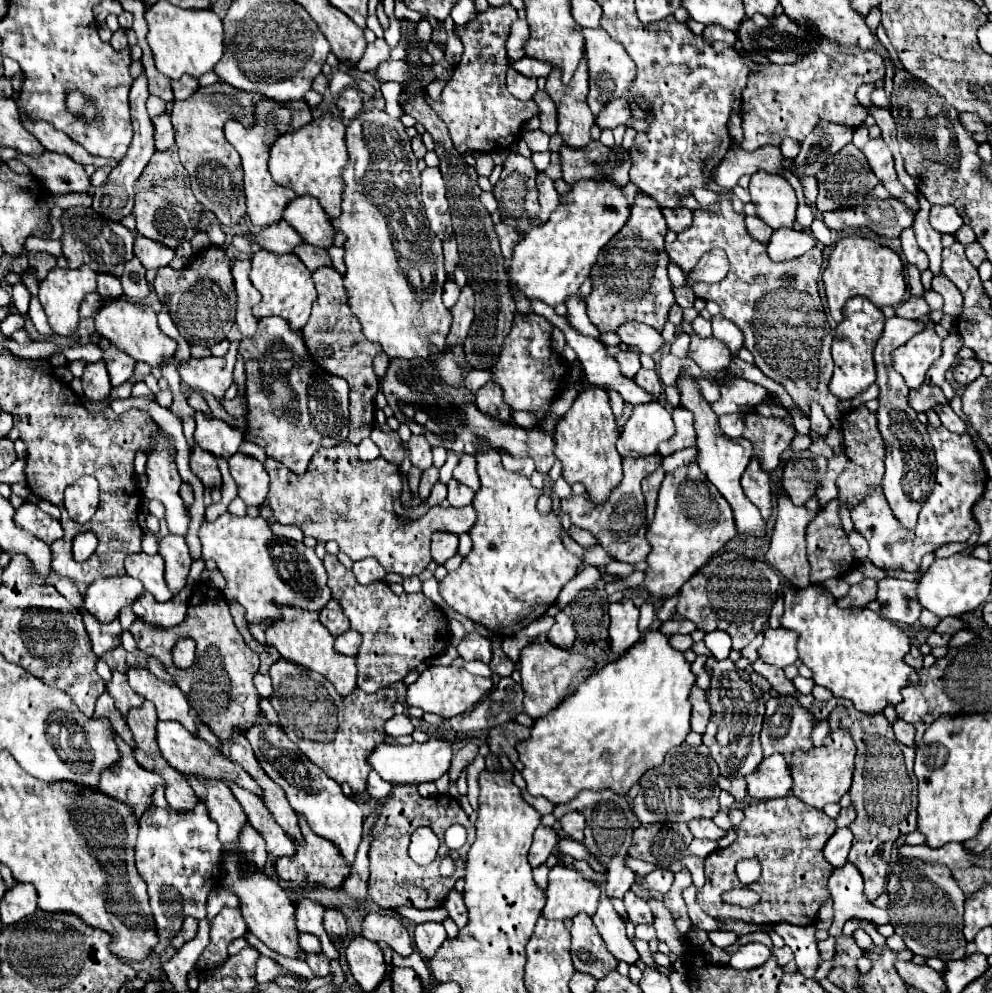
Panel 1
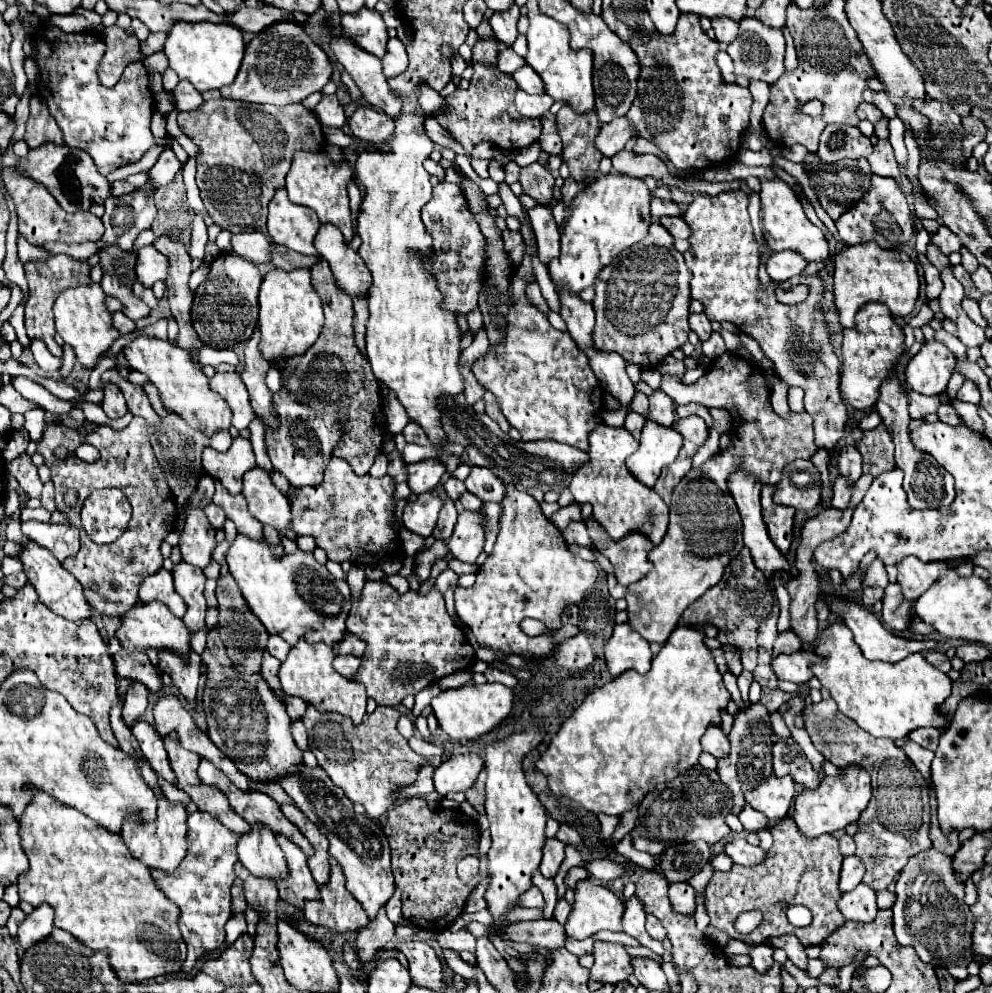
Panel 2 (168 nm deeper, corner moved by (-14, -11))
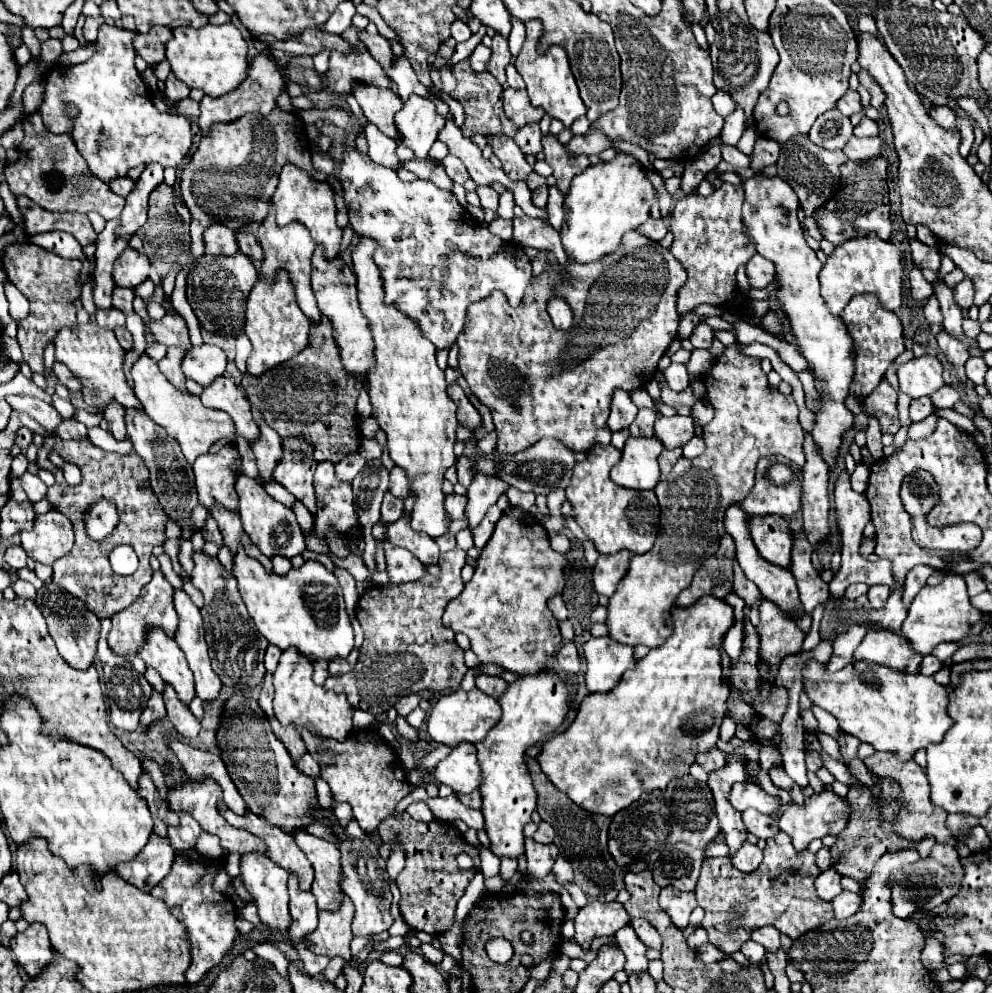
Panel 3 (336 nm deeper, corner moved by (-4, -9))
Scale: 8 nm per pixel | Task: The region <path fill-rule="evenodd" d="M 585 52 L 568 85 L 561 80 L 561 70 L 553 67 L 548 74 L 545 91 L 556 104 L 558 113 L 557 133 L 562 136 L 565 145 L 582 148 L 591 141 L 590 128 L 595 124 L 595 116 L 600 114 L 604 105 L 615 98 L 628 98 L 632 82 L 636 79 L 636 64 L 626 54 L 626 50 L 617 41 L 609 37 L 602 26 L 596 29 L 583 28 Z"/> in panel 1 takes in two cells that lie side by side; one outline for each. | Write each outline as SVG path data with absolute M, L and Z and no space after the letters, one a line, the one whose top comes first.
M602 26L596 29L583 28L582 36L585 41L586 60L589 67L589 93L587 103L594 116L600 114L604 105L615 98L628 98L632 82L636 79L636 64L631 57L626 54L626 50L617 41L609 37L608 32Z
M586 56L579 61L579 65L574 72L573 78L568 85L564 85L561 80L561 70L559 67L553 67L548 74L545 91L556 104L558 113L557 133L562 136L565 145L573 148L582 148L591 141L590 128L595 124L595 116L587 103L589 93L589 67Z

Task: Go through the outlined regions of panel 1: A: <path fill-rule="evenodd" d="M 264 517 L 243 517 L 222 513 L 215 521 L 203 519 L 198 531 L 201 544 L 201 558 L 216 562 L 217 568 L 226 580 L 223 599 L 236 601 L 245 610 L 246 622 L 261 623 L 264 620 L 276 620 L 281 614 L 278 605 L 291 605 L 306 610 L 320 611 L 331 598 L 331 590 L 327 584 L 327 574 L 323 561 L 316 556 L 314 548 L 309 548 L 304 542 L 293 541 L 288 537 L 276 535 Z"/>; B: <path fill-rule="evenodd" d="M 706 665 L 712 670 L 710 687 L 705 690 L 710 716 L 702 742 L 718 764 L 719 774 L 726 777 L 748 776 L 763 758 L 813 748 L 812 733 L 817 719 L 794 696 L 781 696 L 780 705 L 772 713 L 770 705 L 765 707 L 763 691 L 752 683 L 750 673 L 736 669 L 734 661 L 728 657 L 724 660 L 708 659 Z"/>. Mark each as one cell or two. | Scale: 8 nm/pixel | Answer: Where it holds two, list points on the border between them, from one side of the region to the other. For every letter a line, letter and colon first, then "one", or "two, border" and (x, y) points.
A: one
B: two, border (765, 707), (759, 732), (763, 757)

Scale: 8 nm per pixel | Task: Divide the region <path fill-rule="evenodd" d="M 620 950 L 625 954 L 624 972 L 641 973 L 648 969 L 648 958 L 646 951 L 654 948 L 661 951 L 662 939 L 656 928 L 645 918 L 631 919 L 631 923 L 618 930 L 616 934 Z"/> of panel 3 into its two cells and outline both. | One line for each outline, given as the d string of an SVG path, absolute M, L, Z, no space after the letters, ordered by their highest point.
M645 918L631 919L631 926L634 929L637 937L647 948L654 948L657 951L661 951L662 939L660 933L656 928L651 926L651 922L645 920Z
M631 923L618 930L614 937L616 937L620 950L625 954L624 972L626 975L646 971L649 965L646 951L649 948L637 937Z

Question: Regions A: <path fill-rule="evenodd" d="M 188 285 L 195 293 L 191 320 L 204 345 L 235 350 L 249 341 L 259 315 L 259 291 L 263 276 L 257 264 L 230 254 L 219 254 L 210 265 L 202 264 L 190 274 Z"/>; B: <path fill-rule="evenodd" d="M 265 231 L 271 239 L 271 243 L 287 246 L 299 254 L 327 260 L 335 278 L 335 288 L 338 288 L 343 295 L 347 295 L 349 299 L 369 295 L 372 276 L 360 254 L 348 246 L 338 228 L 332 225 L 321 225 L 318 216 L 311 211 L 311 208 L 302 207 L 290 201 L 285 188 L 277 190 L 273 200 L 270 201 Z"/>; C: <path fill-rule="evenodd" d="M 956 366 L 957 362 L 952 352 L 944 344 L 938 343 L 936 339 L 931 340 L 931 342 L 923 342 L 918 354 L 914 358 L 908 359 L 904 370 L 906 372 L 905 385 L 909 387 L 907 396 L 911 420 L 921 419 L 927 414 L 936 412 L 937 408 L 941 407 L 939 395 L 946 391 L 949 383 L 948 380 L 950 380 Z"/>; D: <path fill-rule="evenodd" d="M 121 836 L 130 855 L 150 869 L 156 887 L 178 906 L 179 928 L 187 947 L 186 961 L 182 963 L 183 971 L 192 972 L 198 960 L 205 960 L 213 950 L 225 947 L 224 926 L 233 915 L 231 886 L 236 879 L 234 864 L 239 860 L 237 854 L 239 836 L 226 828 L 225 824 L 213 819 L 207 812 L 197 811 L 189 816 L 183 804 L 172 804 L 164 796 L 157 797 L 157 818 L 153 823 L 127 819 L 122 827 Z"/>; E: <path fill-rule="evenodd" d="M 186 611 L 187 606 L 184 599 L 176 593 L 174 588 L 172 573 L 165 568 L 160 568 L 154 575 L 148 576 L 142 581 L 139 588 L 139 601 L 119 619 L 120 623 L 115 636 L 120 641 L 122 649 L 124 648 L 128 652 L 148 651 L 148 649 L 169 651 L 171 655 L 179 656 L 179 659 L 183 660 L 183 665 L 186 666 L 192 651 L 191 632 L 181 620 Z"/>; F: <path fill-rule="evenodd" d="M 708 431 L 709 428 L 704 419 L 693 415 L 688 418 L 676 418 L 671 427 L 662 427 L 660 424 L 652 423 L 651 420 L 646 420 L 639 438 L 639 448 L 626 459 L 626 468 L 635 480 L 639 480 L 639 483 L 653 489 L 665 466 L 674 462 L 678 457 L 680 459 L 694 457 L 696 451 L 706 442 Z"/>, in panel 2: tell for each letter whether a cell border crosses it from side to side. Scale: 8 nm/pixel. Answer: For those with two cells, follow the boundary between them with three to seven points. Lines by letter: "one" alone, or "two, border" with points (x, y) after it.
A: two, border (210, 265), (206, 277), (195, 288), (195, 292)
B: two, border (321, 225), (313, 237), (313, 245), (319, 256)
C: two, border (909, 389), (926, 395), (938, 396)
D: two, border (188, 815), (184, 858), (167, 873), (160, 870), (151, 871)
E: two, border (138, 602), (163, 603), (180, 619)
F: two, border (670, 427), (682, 438), (678, 452), (679, 456)

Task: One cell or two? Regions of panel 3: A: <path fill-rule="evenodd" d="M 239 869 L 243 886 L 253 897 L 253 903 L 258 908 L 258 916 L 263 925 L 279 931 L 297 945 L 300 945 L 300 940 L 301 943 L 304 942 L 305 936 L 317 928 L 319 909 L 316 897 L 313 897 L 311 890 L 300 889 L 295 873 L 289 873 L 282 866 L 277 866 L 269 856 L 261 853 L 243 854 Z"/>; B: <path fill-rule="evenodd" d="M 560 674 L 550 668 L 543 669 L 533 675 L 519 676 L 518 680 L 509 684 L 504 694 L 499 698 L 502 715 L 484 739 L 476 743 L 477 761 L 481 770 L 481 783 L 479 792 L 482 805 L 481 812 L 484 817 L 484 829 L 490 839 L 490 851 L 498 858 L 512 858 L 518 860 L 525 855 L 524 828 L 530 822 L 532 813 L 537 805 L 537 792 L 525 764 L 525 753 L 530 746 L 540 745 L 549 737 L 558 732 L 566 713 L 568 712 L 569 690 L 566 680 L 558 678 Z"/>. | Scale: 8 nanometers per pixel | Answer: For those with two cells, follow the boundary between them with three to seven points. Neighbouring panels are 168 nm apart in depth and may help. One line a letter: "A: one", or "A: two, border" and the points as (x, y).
A: two, border (289, 873), (286, 883), (290, 919), (287, 936)
B: one

